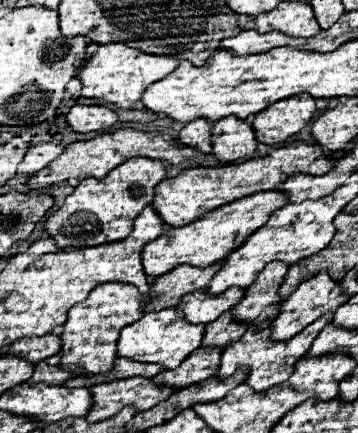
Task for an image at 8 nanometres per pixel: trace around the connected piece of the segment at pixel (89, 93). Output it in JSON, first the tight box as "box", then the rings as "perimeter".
{"box":[79,44,179,108],"perimeter":[[[103,44],[79,74],[79,80],[83,84],[81,96],[101,98],[103,102],[117,104],[119,108],[135,108],[143,92],[153,82],[171,74],[177,66],[179,66],[177,56],[153,56],[153,54],[143,54],[141,50],[133,50],[125,44]]]}

